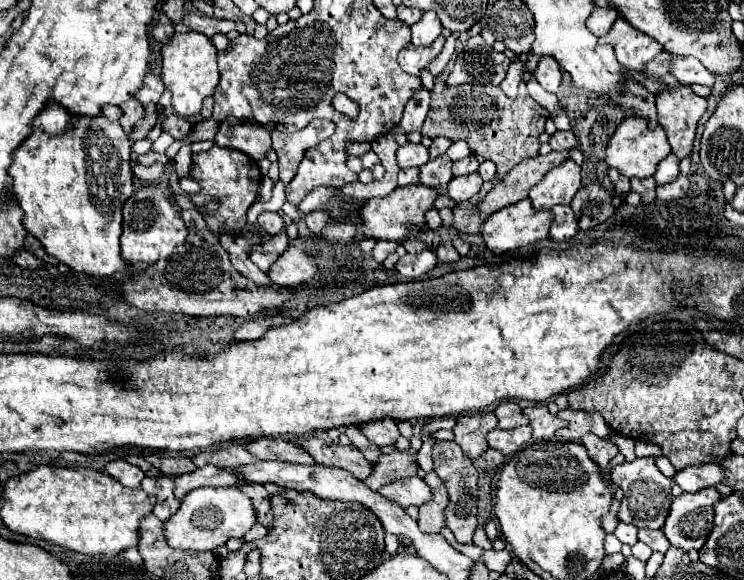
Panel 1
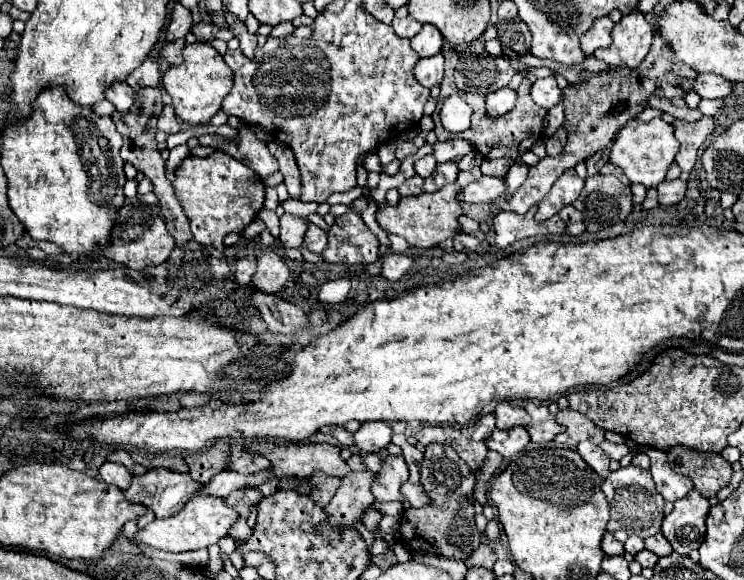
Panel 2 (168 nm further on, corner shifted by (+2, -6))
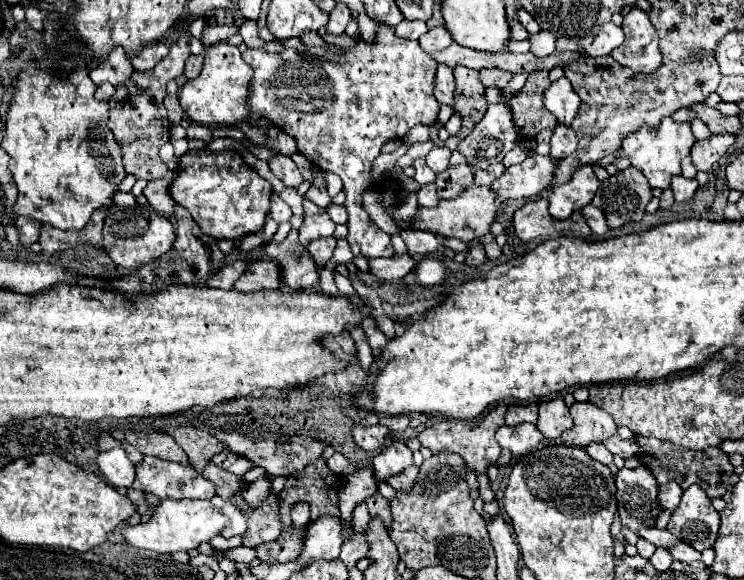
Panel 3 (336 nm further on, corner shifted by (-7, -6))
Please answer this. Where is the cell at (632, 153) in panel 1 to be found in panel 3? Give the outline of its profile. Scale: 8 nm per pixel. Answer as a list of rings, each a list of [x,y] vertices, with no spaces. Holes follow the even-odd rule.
[[[666,118],[656,128],[642,126],[638,132],[626,136],[622,150],[624,150],[626,158],[632,162],[632,166],[640,168],[640,172],[648,178],[652,188],[666,190],[670,186],[672,176],[680,174],[680,160],[690,154],[690,148],[694,142],[696,142],[696,138],[694,138],[688,122],[678,124],[672,118]]]

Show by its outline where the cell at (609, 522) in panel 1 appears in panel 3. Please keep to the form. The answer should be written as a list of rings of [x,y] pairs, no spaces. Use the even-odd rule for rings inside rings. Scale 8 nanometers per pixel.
[[[598,442],[588,444],[588,446],[586,446],[586,452],[588,452],[594,460],[598,460],[598,462],[602,462],[602,464],[606,464],[606,466],[612,466],[612,462],[614,462],[612,452],[610,452],[604,444],[598,444]]]

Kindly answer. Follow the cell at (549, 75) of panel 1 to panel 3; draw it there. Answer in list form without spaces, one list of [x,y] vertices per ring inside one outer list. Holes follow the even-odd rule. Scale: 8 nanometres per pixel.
[[[562,76],[560,80],[552,82],[546,88],[544,106],[546,106],[546,110],[550,110],[560,120],[560,124],[570,126],[572,118],[576,116],[576,112],[580,108],[580,98],[576,96],[570,82]]]

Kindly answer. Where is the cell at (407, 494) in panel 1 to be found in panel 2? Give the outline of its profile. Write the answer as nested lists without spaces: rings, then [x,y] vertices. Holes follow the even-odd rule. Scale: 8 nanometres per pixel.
[[[385,454],[381,470],[377,472],[373,486],[371,486],[375,500],[381,500],[381,502],[397,500],[397,502],[401,502],[403,494],[399,492],[399,488],[407,478],[409,478],[409,472],[407,472],[407,464],[405,464],[403,456]]]

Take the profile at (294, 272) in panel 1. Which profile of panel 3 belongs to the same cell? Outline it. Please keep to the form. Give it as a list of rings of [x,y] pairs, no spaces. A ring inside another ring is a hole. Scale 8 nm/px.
[[[254,260],[250,268],[236,280],[238,292],[278,290],[282,284],[282,270],[274,260]]]

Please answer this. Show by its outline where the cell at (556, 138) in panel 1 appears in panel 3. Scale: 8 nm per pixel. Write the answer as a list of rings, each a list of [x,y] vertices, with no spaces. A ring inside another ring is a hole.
[[[556,126],[554,134],[552,134],[552,140],[550,140],[550,156],[554,160],[566,158],[576,150],[576,144],[578,144],[578,140],[576,140],[576,134],[574,134],[572,128]]]

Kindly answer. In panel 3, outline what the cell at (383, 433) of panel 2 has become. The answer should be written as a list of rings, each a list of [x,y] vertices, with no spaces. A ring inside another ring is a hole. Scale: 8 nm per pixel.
[[[354,426],[352,428],[352,438],[354,442],[362,448],[362,450],[368,450],[368,452],[376,452],[384,446],[386,438],[388,438],[390,430],[386,426],[370,426],[370,428],[364,428],[364,426]]]

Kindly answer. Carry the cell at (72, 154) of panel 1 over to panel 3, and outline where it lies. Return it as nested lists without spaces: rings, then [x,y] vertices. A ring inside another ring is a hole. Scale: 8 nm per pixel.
[[[82,58],[76,60],[74,72],[64,80],[56,80],[52,76],[52,68],[40,68],[38,64],[30,64],[20,72],[20,82],[16,84],[16,96],[8,110],[2,140],[2,148],[10,156],[14,184],[18,188],[18,200],[14,204],[14,212],[18,216],[26,216],[60,230],[80,230],[96,210],[114,206],[112,196],[118,192],[118,184],[126,178],[126,170],[122,168],[122,148],[118,148],[118,140],[114,140],[108,126],[110,108],[106,102],[98,102],[94,98],[94,90],[96,84],[88,78]]]

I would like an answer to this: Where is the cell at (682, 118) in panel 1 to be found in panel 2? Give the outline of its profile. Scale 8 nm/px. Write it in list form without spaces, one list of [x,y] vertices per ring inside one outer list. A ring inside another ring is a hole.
[[[705,116],[697,124],[685,124],[683,120],[675,122],[675,138],[681,144],[681,150],[677,152],[675,162],[679,164],[679,168],[683,172],[691,172],[693,170],[697,154],[703,148],[705,140],[713,134],[713,128],[715,128],[715,124],[713,124],[711,116]]]

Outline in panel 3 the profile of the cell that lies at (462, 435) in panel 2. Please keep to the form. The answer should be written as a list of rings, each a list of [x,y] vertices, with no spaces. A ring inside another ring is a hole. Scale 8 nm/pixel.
[[[498,404],[496,408],[490,410],[490,414],[486,416],[486,422],[462,422],[462,420],[442,420],[436,424],[426,426],[420,434],[418,440],[422,442],[422,446],[430,448],[434,454],[440,450],[450,450],[460,454],[466,464],[472,468],[474,474],[486,474],[490,464],[496,464],[498,456],[500,456],[500,446],[494,440],[494,432],[504,424],[504,404]]]

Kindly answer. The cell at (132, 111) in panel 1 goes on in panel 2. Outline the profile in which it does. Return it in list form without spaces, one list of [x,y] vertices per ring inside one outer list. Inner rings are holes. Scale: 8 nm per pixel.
[[[113,82],[109,90],[105,92],[105,98],[115,104],[117,110],[127,112],[127,108],[133,104],[133,88],[127,82]]]

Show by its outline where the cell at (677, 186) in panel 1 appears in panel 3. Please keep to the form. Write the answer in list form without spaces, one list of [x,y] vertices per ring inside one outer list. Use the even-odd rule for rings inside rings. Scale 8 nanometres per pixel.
[[[674,176],[670,188],[674,192],[676,202],[684,202],[684,200],[688,200],[688,198],[694,196],[694,192],[698,190],[698,182],[696,180],[688,180],[684,176]]]

